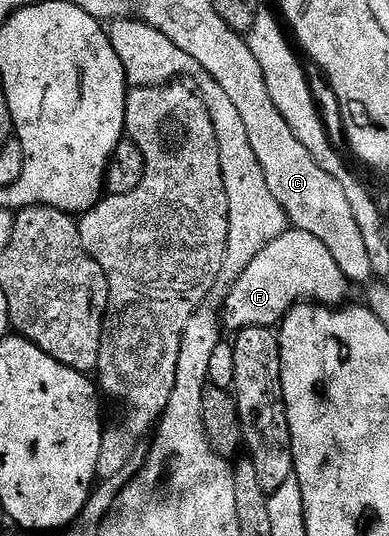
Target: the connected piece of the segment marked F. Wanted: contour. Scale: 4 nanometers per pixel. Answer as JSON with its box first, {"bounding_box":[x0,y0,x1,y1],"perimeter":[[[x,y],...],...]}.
{"bounding_box":[221,230,353,333],"perimeter":[[[285,230],[251,258],[251,264],[232,285],[227,304],[221,307],[222,326],[226,330],[228,327],[231,333],[238,333],[244,327],[278,328],[283,318],[299,303],[310,301],[338,308],[350,300],[347,298],[353,290],[351,280],[341,273],[333,253],[329,253],[313,233]]]}

